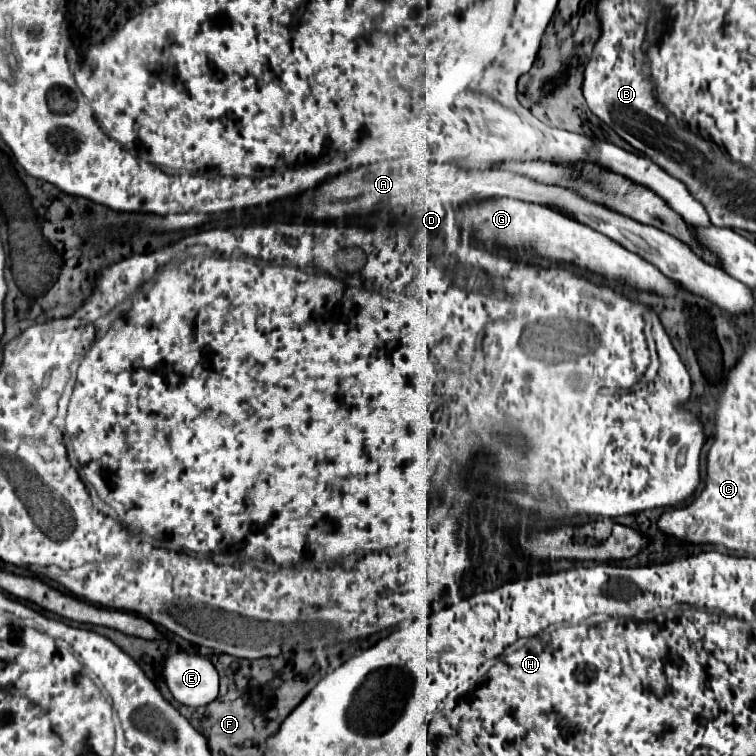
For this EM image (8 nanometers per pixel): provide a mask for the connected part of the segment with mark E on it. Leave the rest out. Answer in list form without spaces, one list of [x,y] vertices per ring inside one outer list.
[[[188,652],[170,654],[164,664],[164,680],[180,704],[200,708],[218,698],[218,672],[204,656]]]

